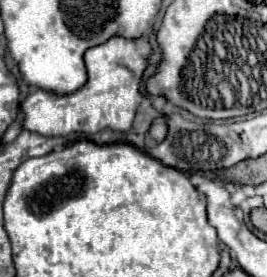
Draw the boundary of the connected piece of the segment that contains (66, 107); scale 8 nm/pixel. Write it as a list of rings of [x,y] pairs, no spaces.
[[[111,38],[109,42],[85,52],[85,64],[89,80],[83,88],[69,96],[55,96],[45,90],[29,92],[19,108],[23,110],[23,130],[37,132],[41,136],[67,136],[67,134],[95,134],[103,128],[125,132],[131,128],[135,110],[143,100],[139,86],[147,66],[149,42]]]

